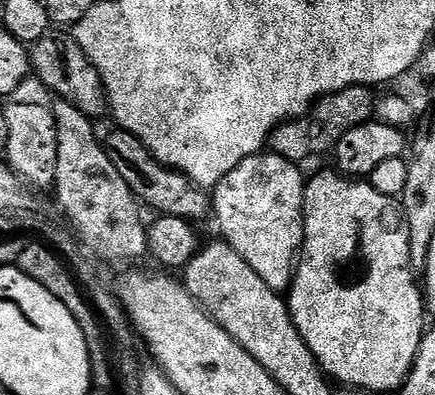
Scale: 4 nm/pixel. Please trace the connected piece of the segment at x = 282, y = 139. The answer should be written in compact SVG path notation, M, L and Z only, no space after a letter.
M353 86L335 92L332 96L324 96L306 116L288 120L272 132L269 141L270 151L281 158L296 162L311 160L322 152L330 153L336 142L345 134L349 134L349 130L353 130L353 126L361 126L374 117L377 96L371 92L374 91L370 87Z

